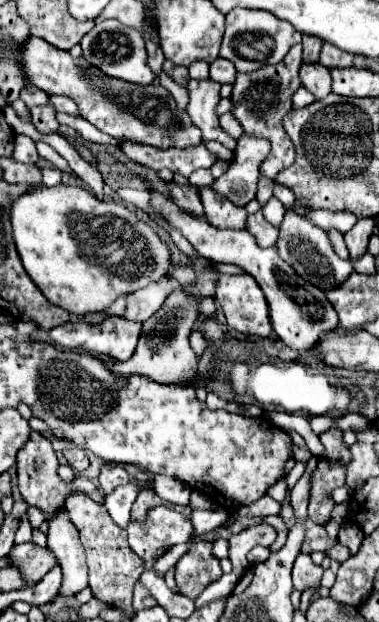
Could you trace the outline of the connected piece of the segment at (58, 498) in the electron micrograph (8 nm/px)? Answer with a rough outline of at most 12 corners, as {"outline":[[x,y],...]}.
{"outline":[[32,432],[20,448],[18,488],[50,518],[72,490],[94,500],[84,478],[62,482],[48,438]]}

